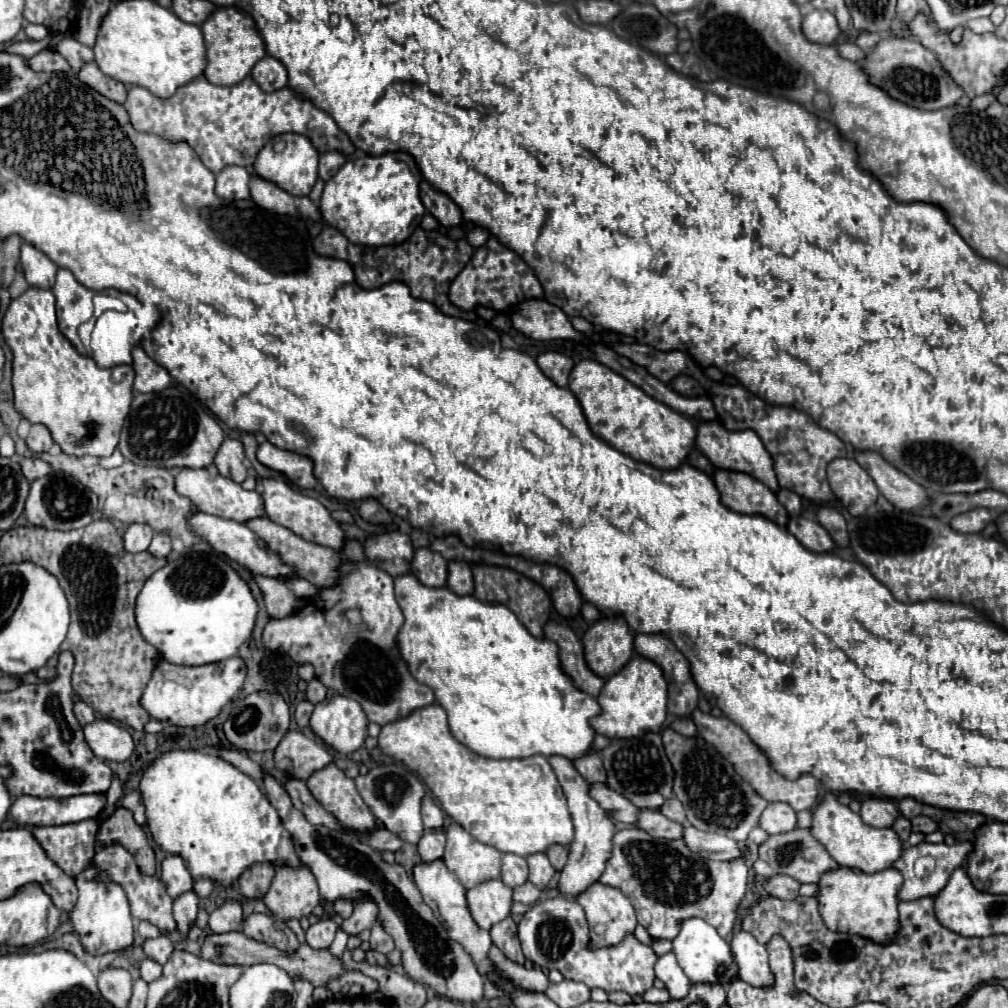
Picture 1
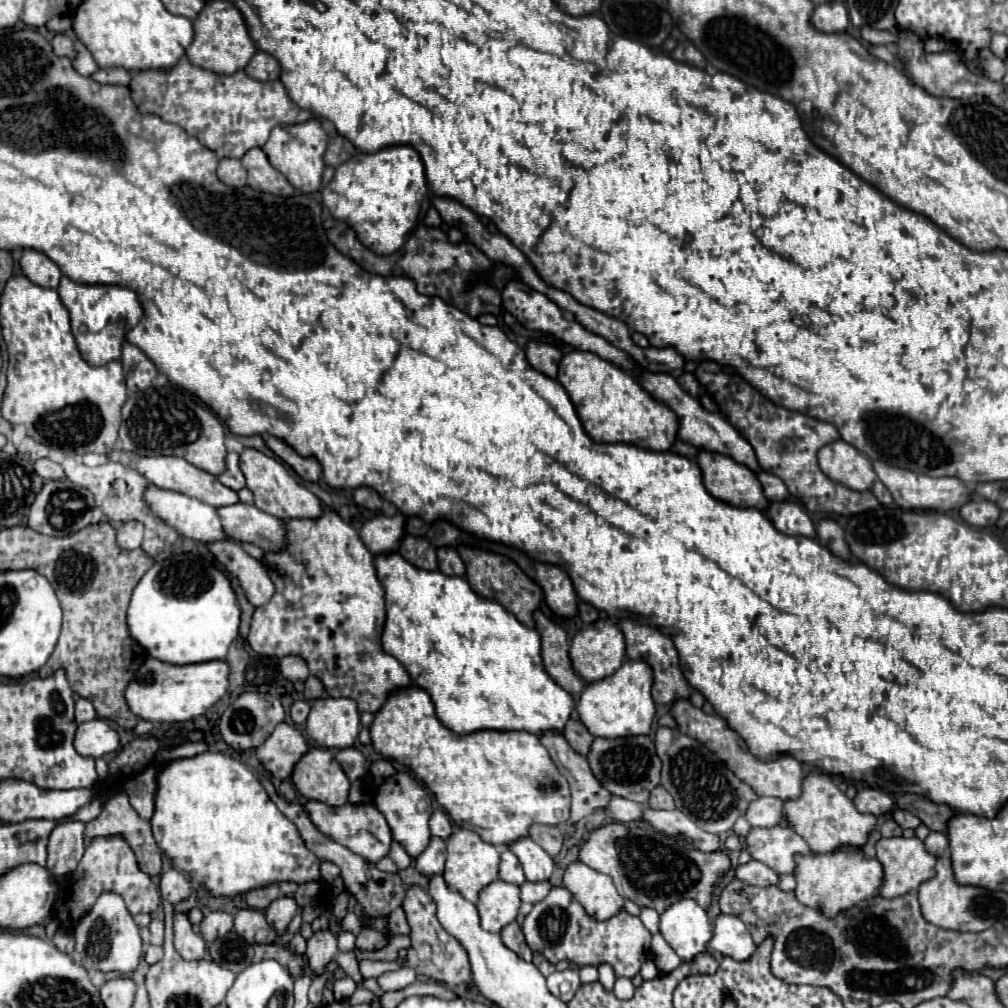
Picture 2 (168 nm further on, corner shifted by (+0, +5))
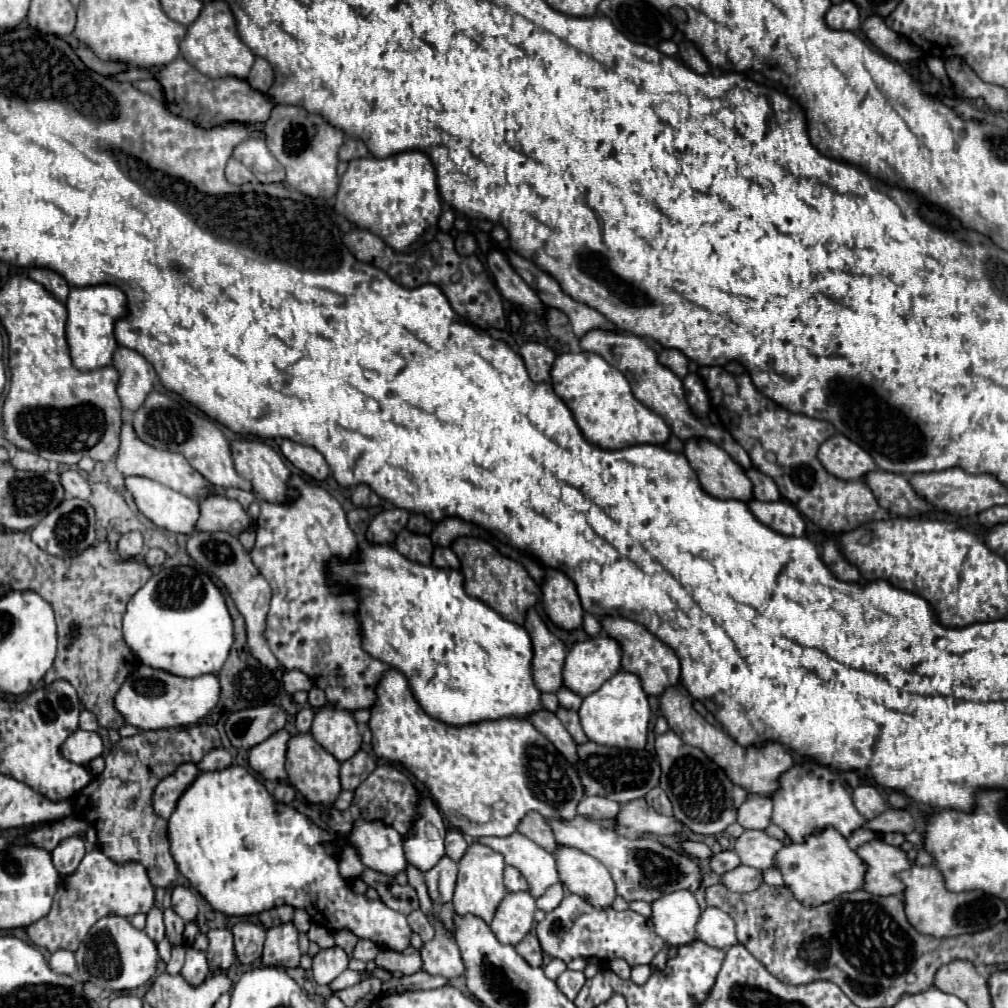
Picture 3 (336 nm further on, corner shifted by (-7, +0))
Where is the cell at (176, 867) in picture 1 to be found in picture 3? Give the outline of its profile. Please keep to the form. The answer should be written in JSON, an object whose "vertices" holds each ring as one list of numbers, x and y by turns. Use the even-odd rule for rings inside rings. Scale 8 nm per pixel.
{"vertices":[[176,886,172,892,172,908,178,912,178,916,182,916,182,920,194,922,198,914,198,900,190,888]]}

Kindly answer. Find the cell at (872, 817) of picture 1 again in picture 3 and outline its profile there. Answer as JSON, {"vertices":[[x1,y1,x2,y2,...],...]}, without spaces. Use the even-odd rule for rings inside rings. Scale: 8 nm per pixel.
{"vertices":[[858,786,852,790,852,802,856,806,856,810,866,818,872,820,876,816,880,816,886,810,886,802,880,796,880,792,874,786]]}

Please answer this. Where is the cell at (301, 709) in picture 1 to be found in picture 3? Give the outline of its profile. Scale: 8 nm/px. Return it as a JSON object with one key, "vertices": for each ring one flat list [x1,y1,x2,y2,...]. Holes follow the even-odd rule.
{"vertices":[[302,708,298,712,298,716,296,716,296,728,298,728,298,732,310,732,312,718,314,718,314,710,312,708]]}

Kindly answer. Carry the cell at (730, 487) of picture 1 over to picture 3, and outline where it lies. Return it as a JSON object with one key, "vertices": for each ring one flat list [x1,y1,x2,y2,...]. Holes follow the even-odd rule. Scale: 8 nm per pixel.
{"vertices":[[698,438,698,440,686,440,684,442,684,456,688,460,688,464,694,468,700,486,716,496,716,498,734,498,734,500,742,500,742,502,750,502,752,500,752,484,746,478,744,470,714,442,710,442,708,438]]}

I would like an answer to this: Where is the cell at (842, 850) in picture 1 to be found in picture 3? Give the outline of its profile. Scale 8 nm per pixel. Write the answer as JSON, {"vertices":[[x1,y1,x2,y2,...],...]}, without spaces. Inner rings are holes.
{"vertices":[[810,760,798,762,794,764,794,768,788,768,782,774,778,792,774,792,770,800,774,804,774,824,780,826,792,842,804,842,808,834,820,832,826,826,836,828,842,836,850,836,852,830,860,828,866,822,864,816,860,816,854,808,850,794,840,782,840,776,830,768]]}

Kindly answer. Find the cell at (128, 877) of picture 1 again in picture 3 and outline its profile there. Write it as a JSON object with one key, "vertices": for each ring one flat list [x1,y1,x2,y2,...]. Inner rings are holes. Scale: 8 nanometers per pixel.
{"vertices":[[98,848,88,852,76,872,64,876,54,894,52,910,38,922,26,926,28,938,46,948,50,954,56,950,76,952,82,938,88,934,90,926,104,916,124,916,130,918,138,912,148,912,154,906,154,886,148,880,146,868,138,862,116,864,104,856]]}

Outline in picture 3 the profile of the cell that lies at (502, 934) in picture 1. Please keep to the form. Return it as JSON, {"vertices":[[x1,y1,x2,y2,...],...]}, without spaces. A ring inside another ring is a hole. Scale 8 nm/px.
{"vertices":[[528,934,518,946,516,952,530,964,530,966,542,966,542,948,538,944,538,938,534,934]]}

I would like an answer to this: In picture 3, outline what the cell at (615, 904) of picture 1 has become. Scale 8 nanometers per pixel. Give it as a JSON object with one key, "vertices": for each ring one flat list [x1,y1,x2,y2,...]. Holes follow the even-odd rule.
{"vertices":[[562,846,554,850,560,882,572,892,588,900,596,908,606,908,616,898,610,872,592,856,578,848]]}

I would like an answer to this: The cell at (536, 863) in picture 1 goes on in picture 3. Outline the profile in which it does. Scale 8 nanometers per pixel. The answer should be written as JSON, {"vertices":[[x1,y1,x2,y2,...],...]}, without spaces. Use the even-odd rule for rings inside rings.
{"vertices":[[514,832,504,838,488,836,488,838,480,838,478,842,490,846,494,852,504,856,506,864,518,868,526,878,530,886,530,894,534,898,542,896,546,888,550,888,560,880,554,856,546,852,542,846,534,844,530,838,522,836,520,832]]}

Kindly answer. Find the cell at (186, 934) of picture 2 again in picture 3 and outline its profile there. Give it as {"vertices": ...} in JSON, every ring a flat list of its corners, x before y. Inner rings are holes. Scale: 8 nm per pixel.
{"vertices":[[186,948,186,964,180,972,180,976,188,982,188,984,202,984,202,980,206,980,206,976,210,974,208,968,208,960,204,952,198,952,194,948]]}

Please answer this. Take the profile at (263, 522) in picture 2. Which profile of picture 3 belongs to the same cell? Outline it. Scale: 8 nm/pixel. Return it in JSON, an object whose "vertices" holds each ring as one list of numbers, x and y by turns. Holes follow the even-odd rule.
{"vertices":[[210,492,206,496,196,498,196,502,200,506,200,518,196,530,202,532,224,530,238,536,252,522,246,510,236,500,222,496,222,492]]}

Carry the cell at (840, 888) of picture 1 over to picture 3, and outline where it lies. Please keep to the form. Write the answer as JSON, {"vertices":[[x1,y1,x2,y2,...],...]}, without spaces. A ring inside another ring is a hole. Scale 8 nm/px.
{"vertices":[[822,828,822,832,806,836,802,844,790,842,782,846,774,860,782,874,784,886,790,888,794,898,804,906,818,906,844,892,860,890,866,872,866,864,856,856,854,850,850,850,846,838,834,828]]}

